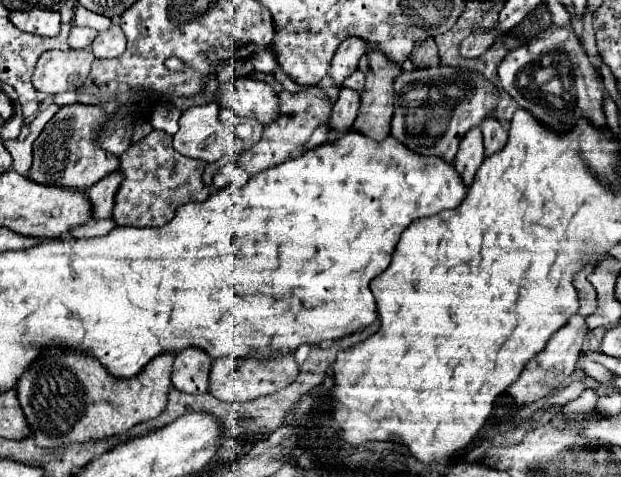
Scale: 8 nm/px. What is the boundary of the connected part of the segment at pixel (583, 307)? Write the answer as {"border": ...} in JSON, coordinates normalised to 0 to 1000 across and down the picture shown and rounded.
{"border":[[[953,558],[950,562],[940,562],[928,583],[924,583],[924,600],[931,604],[931,612],[937,612],[937,637],[934,637],[934,658],[940,662],[950,662],[960,654],[960,612],[957,612],[957,600],[944,587],[944,579],[953,570]]]}

